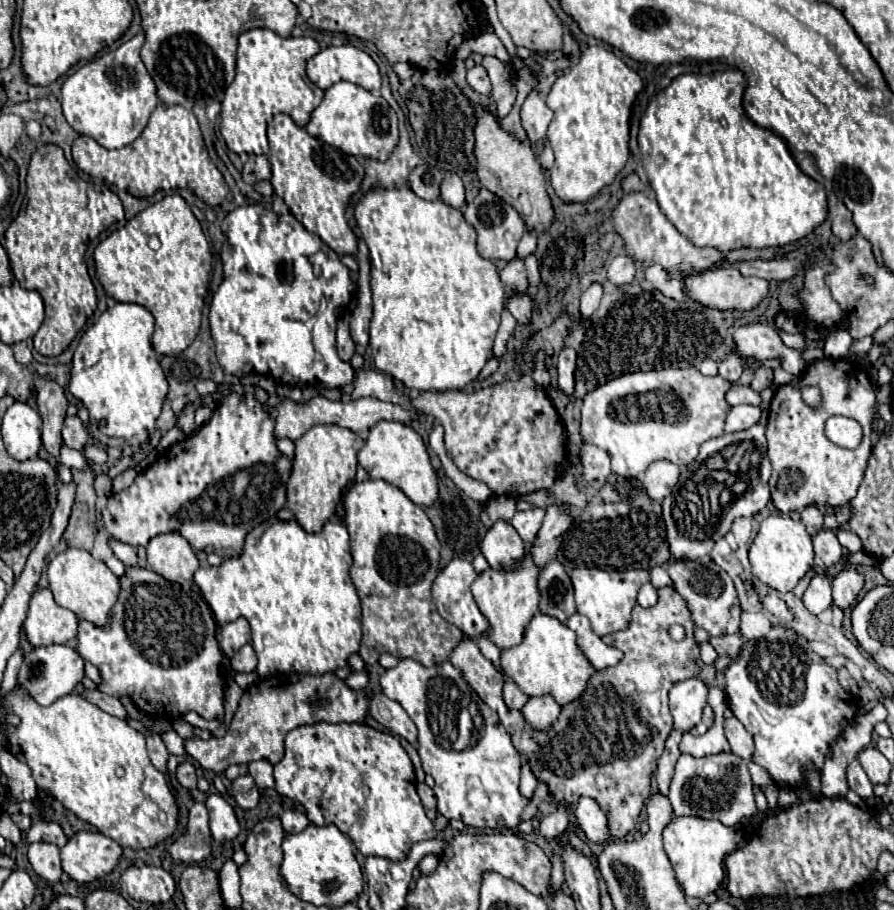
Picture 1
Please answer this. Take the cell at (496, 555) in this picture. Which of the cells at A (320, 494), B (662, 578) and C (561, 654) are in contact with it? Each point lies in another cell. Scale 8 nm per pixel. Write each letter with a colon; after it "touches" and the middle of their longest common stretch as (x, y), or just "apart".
A: apart
B: apart
C: apart

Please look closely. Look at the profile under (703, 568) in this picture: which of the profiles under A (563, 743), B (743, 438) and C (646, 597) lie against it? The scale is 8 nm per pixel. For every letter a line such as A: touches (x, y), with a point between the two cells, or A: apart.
A: touches (686, 605)
B: touches (690, 559)
C: apart

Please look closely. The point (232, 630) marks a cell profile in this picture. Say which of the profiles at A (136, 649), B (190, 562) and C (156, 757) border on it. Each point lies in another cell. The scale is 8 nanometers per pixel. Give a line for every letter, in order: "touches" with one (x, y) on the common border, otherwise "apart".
A: touches (219, 643)
B: apart
C: apart

